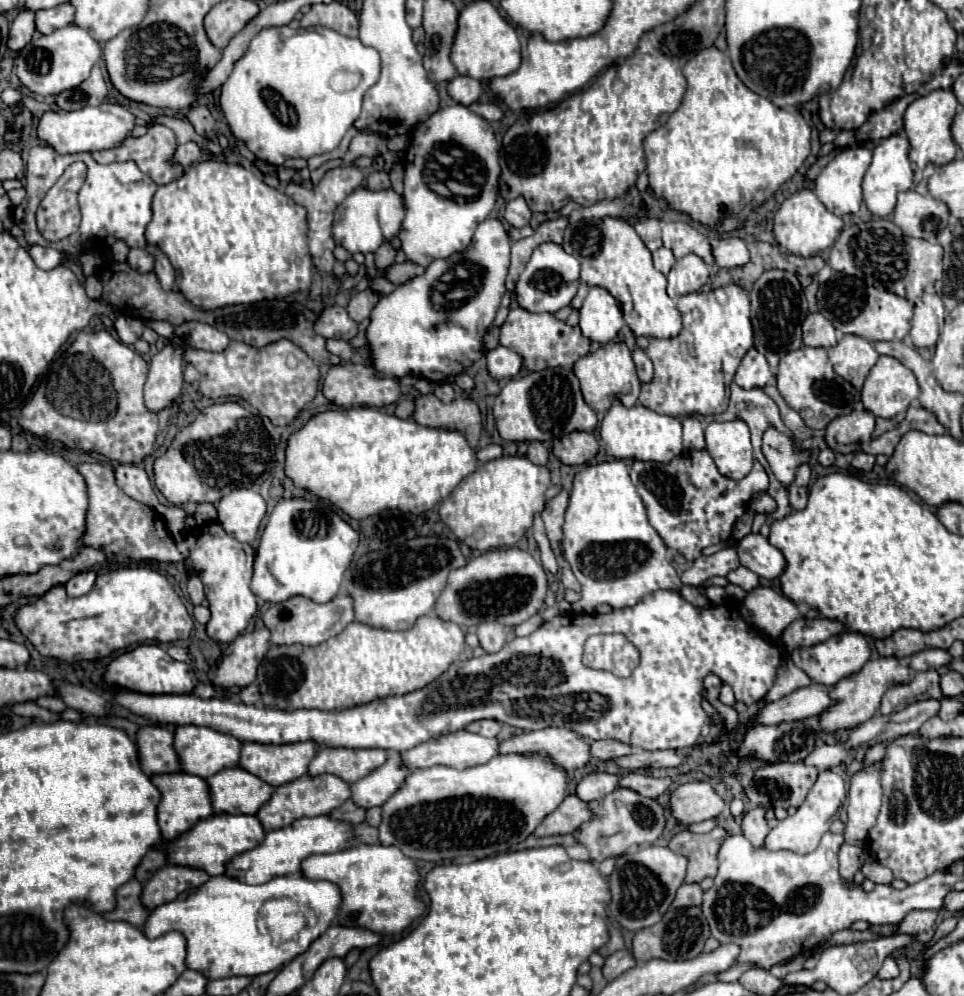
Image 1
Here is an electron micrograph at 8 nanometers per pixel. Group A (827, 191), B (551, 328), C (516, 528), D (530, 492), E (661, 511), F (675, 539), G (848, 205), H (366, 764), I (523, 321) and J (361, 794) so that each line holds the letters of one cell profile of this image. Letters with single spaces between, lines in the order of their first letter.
A G
B I
C D
E F
H
J

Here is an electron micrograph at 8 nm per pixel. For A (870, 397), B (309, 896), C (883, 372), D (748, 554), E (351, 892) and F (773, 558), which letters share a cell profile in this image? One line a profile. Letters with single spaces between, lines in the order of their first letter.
A C
B
D F
E

